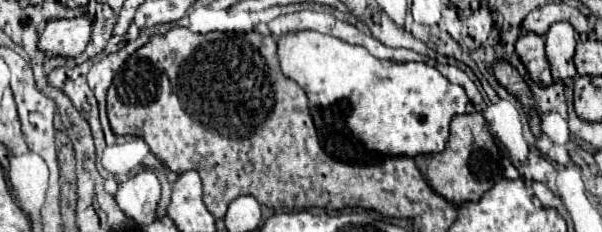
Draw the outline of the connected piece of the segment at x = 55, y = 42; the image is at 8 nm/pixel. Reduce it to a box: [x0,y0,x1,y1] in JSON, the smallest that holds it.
[39,17,91,57]

